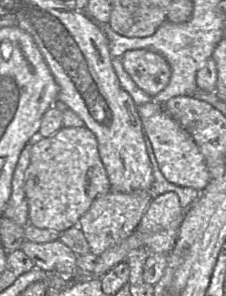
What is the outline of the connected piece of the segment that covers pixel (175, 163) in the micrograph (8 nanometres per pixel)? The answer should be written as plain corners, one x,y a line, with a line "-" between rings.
153,101
137,106
143,131
149,138
158,163
166,178
172,184
202,191
210,180
205,159
190,134
184,130
163,108

